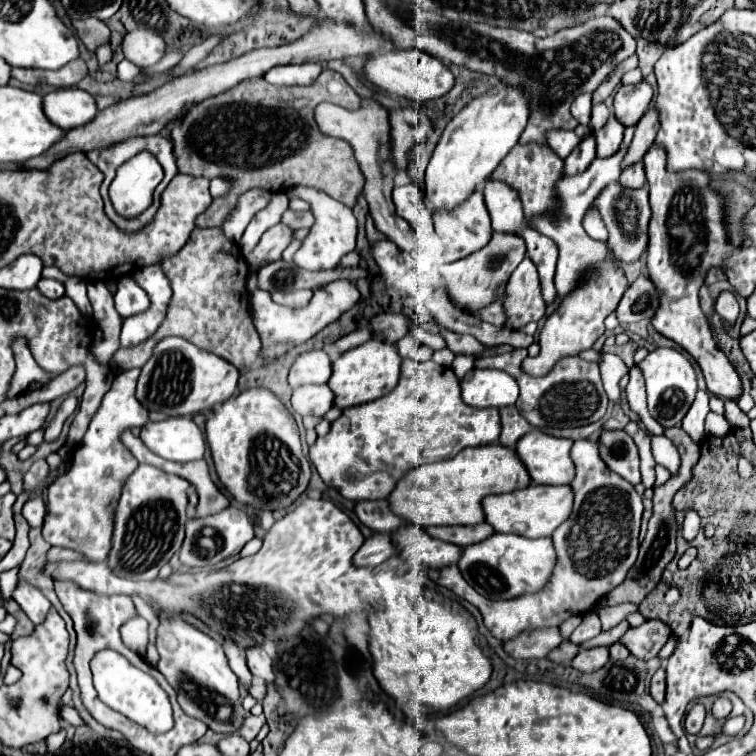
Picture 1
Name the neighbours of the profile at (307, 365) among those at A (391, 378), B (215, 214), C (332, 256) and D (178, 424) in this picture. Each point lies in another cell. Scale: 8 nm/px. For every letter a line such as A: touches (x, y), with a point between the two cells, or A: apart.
A: touches (331, 370)
B: apart
C: apart
D: apart

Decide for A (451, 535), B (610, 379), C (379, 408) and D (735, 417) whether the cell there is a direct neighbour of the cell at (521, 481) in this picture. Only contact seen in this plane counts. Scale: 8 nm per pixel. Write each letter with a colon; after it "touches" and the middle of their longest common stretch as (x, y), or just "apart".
A: touches (455, 525)
B: apart
C: touches (439, 461)
D: apart

